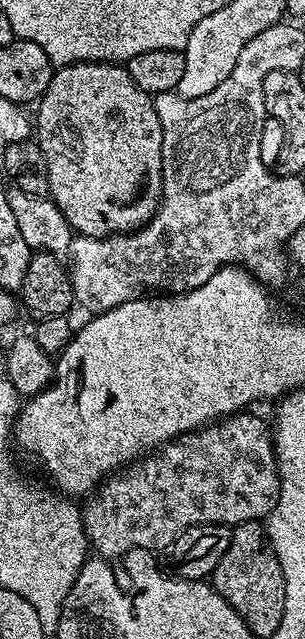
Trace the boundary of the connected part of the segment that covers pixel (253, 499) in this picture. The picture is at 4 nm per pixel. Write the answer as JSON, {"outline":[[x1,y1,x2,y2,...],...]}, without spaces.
{"outline":[[251,414,228,415,218,420,217,425,180,435,178,439,164,443,154,453,142,456,130,464,129,469,104,479,84,502,88,503,81,507,90,550,108,561,118,560,138,547,159,553,191,527,238,525,259,521,270,515,275,507,275,498,279,495,273,435,268,424,266,427,257,416]]}

